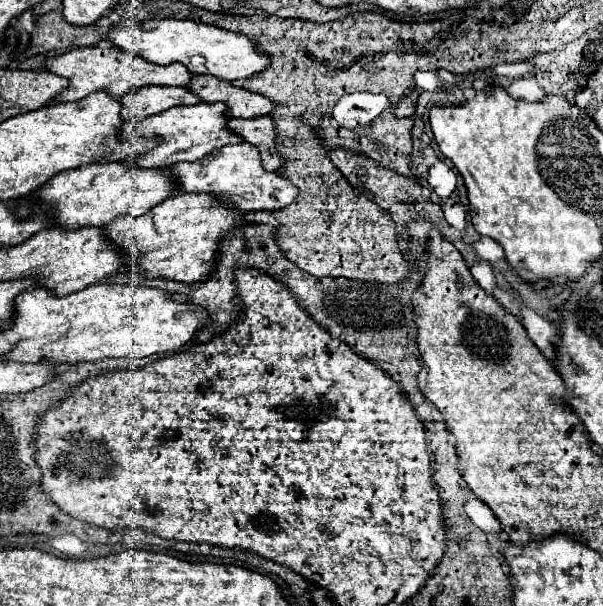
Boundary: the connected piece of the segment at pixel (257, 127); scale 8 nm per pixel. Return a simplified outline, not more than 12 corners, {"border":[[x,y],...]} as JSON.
{"border":[[269,116],[231,118],[229,130],[261,152],[265,170],[277,172],[275,130]]}

